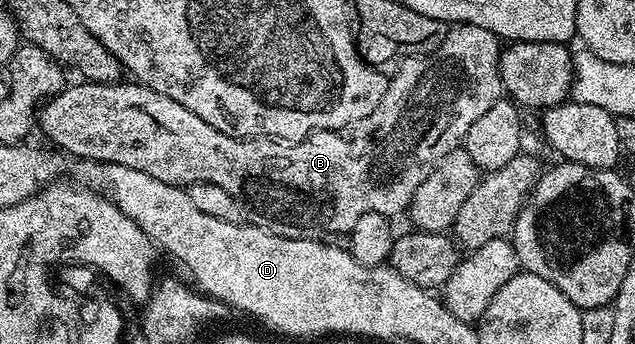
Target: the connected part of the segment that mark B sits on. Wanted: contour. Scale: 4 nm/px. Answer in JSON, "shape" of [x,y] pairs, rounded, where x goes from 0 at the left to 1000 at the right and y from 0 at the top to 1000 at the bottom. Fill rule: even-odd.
{"shape":[[[718,73],[707,81],[704,102],[696,113],[691,137],[682,154],[663,177],[660,166],[638,166],[622,192],[624,215],[616,215],[608,265],[598,273],[598,297],[589,323],[576,346],[570,346],[561,363],[550,363],[546,375],[534,381],[528,375],[499,375],[498,384],[485,390],[477,410],[436,410],[433,404],[386,404],[381,398],[357,398],[350,381],[331,369],[324,346],[312,346],[306,323],[293,323],[287,299],[274,299],[261,276],[243,265],[236,253],[219,241],[195,247],[197,241],[178,241],[175,247],[154,247],[150,235],[134,233],[132,247],[113,247],[94,262],[87,282],[77,282],[69,297],[60,328],[60,375],[65,375],[79,407],[83,410],[90,436],[99,439],[109,459],[128,468],[172,468],[186,474],[192,485],[211,485],[211,497],[224,497],[230,509],[243,509],[243,520],[255,520],[255,532],[268,532],[294,544],[306,532],[337,532],[337,544],[350,544],[350,555],[362,555],[369,581],[376,584],[386,610],[397,616],[395,651],[405,654],[408,666],[425,672],[431,683],[446,689],[483,689],[487,695],[504,695],[509,677],[537,677],[546,683],[554,674],[557,648],[570,637],[570,625],[584,619],[600,619],[614,634],[622,634],[624,619],[635,622],[649,587],[652,555],[665,544],[671,523],[671,509],[709,451],[709,439],[726,430],[734,381],[740,381],[740,366],[757,340],[770,311],[778,311],[795,279],[794,244],[787,227],[787,160],[791,151],[789,110],[780,108],[765,78],[746,78],[745,73]]]}

